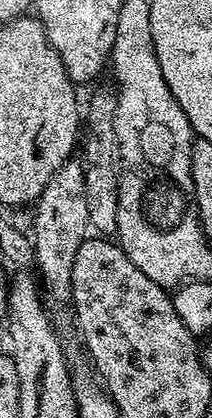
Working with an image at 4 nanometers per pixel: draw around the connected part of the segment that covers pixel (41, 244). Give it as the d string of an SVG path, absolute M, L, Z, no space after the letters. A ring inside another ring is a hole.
M73 157L62 165L62 169L58 169L58 173L54 173L54 177L50 177L50 185L42 189L40 198L34 204L36 220L32 227L36 230L36 267L40 269L38 277L42 282L42 291L49 300L52 298L54 302L64 305L72 301L74 257L78 257L78 249L82 249L90 235L90 205L87 204L86 191L84 164L79 158Z

